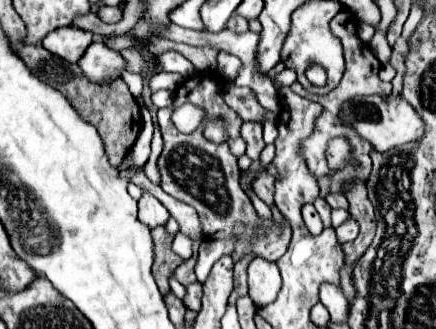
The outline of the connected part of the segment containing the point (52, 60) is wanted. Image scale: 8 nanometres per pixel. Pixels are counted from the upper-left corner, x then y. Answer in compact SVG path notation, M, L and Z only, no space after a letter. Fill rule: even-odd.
M25 44L17 48L17 56L31 68L31 72L43 80L45 84L49 84L51 88L59 90L69 104L79 112L79 116L83 116L83 120L87 120L89 124L93 124L105 144L105 152L107 158L111 162L111 166L119 166L123 156L129 152L129 148L135 144L143 120L141 120L141 110L133 98L133 94L129 92L127 84L121 78L115 78L113 82L103 82L103 84L95 84L95 82L87 82L81 74L81 68L77 64L71 64L59 56L53 56L49 50L45 50L41 44Z

